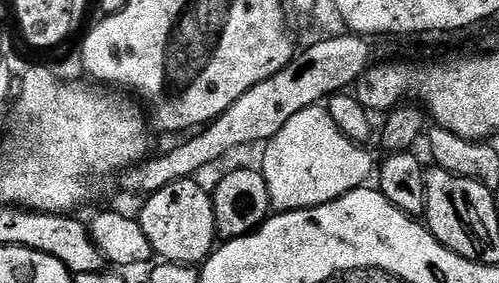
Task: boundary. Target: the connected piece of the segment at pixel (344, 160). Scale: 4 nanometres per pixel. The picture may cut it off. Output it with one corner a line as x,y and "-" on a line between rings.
322,105
310,106
305,108
305,112
297,112
297,116
292,116
289,124
277,132
270,142
266,143
263,154
263,166
261,173
265,184
269,188
269,200
271,201
272,211
282,212
285,210
308,210
314,206
320,206
326,202
337,200
341,196
348,194
350,190
360,189
367,177
372,177
371,154
360,143
349,140
333,124
333,116

